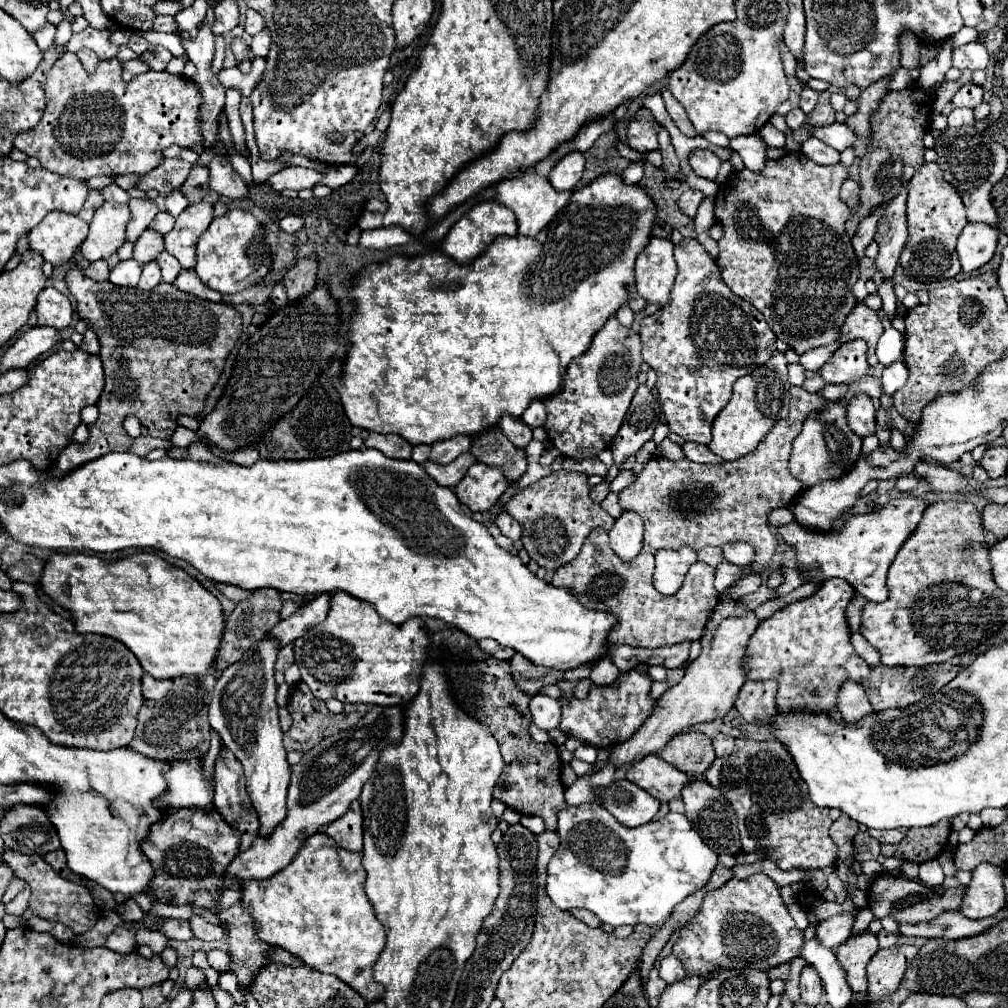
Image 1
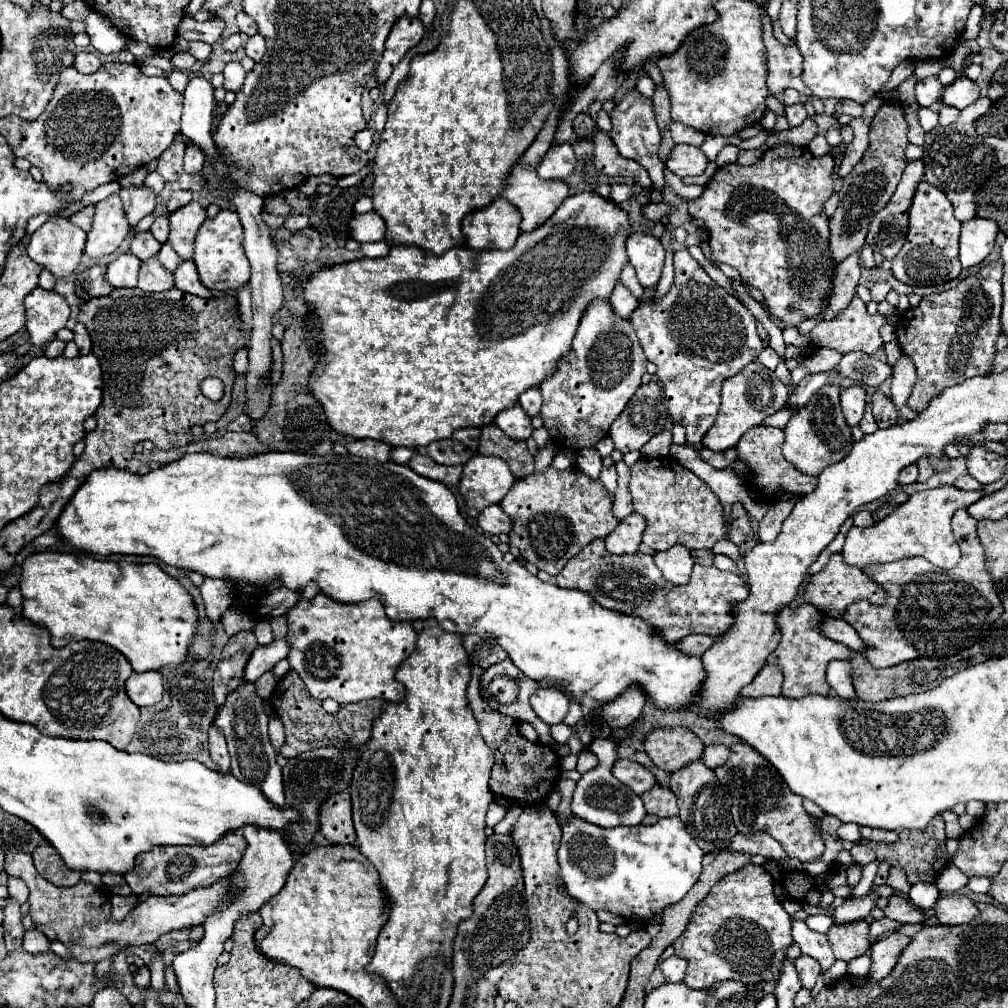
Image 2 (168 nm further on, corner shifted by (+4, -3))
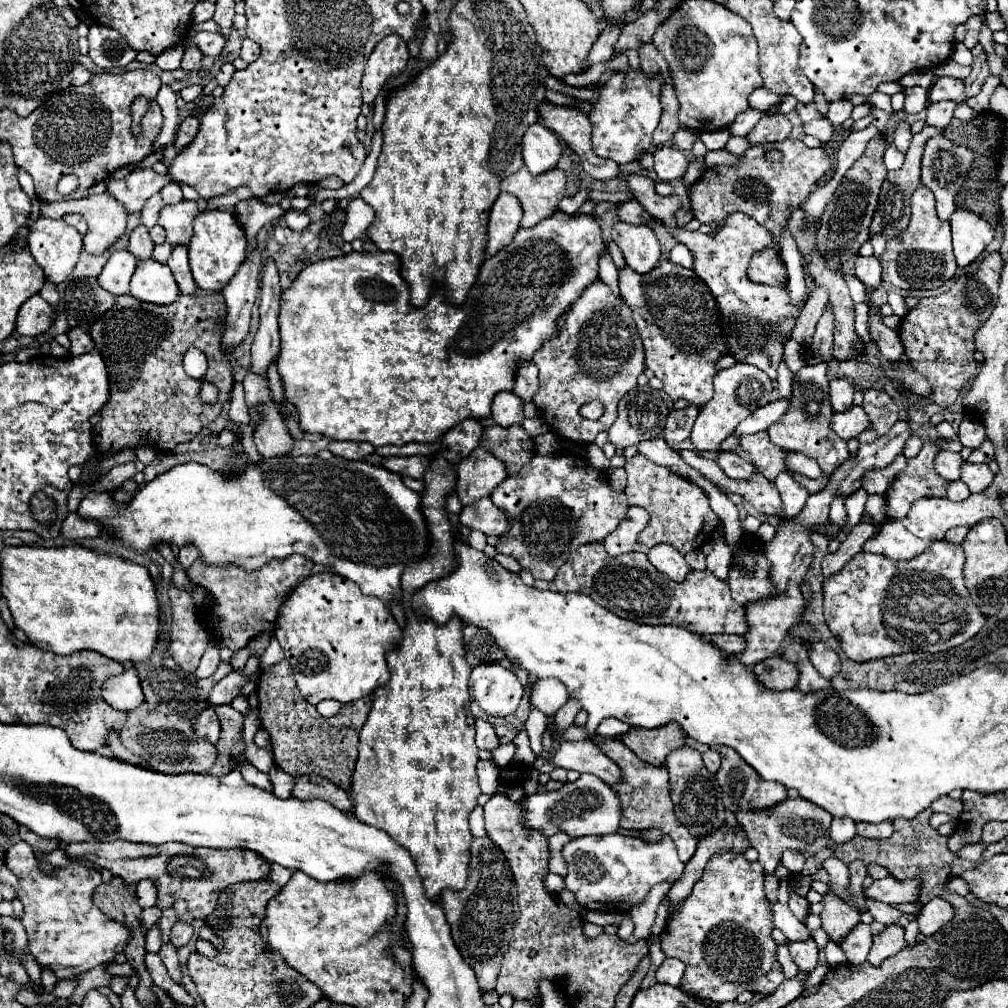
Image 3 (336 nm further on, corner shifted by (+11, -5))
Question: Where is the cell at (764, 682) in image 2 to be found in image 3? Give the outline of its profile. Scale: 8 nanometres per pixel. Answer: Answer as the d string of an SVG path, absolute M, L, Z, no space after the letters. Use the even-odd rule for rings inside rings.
M769 657L753 667L757 681L769 691L787 691L797 683L797 667L781 657Z

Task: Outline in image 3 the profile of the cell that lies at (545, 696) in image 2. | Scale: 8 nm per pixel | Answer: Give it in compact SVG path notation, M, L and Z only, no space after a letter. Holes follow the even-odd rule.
M539 679L531 687L531 705L547 717L553 717L567 703L567 699L567 689L557 679Z

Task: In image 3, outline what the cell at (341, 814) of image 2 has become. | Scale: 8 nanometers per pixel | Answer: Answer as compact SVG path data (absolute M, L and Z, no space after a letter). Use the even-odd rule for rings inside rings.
M303 775L299 783L293 789L293 795L301 801L311 801L311 799L323 799L337 807L343 813L349 813L349 795L347 791L335 787L331 781L317 777L317 775Z

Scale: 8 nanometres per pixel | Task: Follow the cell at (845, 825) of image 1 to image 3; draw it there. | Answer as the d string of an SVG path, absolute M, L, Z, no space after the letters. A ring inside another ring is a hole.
M789 799L761 813L755 813L755 811L737 813L737 821L745 829L751 841L751 847L759 851L759 863L763 865L765 875L771 875L775 871L781 859L781 853L785 849L807 851L811 855L821 853L829 845L831 819L833 817L827 815L827 811L823 811L821 807L815 807L813 803L807 803L805 799Z

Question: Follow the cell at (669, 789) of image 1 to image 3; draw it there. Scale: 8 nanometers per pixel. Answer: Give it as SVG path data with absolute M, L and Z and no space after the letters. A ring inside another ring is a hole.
M591 737L583 741L563 741L551 759L535 759L533 765L539 773L551 773L553 767L563 767L575 769L579 773L597 775L609 785L621 781L621 771L617 763L613 763Z

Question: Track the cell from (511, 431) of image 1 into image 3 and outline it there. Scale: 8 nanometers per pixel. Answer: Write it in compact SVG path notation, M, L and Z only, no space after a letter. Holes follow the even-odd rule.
M503 391L497 393L491 405L493 411L493 421L501 427L511 427L515 423L523 423L523 401L519 401L519 397L511 391Z

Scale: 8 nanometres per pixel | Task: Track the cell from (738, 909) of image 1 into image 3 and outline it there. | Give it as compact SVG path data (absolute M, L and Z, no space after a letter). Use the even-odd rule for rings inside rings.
M719 853L707 863L691 895L659 935L663 953L687 965L681 981L685 993L721 1003L733 1001L743 991L769 995L785 979L775 955L777 943L771 937L775 925L763 881L761 863L751 863L737 853Z

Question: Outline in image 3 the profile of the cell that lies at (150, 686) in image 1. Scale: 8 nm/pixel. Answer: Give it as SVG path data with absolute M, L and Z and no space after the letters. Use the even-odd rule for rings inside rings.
M129 667L125 673L111 677L103 683L103 699L121 711L131 711L143 705L143 689L139 683L139 673L135 667Z

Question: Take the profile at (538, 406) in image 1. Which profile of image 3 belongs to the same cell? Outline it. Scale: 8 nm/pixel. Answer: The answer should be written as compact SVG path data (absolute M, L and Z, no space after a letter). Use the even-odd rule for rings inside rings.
M533 361L523 365L523 367L519 367L513 393L517 397L521 397L525 403L531 403L533 397L535 397L537 387L539 387L539 377L537 377L537 367L533 365Z

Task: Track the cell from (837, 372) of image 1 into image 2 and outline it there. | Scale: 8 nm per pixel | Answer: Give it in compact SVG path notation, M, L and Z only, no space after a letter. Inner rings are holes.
M830 371L830 373L814 373L814 375L806 375L796 387L792 387L792 393L786 401L786 407L790 409L800 409L806 405L806 401L826 383L834 383L838 377L838 371Z

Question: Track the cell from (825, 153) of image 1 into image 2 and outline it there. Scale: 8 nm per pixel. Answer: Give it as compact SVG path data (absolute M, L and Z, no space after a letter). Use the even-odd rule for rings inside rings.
M818 133L818 135L810 141L808 149L810 149L810 153L814 153L814 155L818 155L818 157L820 157L820 155L826 155L826 153L830 151L830 145L828 145L824 133Z

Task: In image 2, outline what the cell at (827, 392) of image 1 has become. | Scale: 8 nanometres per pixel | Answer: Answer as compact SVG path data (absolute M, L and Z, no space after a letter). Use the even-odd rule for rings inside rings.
M784 407L780 411L768 416L760 425L761 426L772 426L776 428L783 429L790 420L790 417L796 413L796 409L790 409L789 407Z

